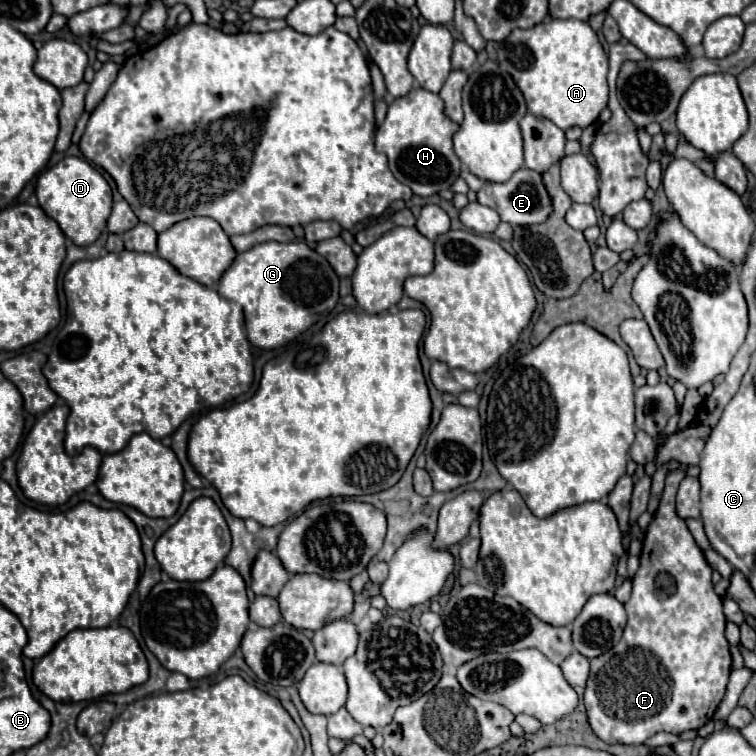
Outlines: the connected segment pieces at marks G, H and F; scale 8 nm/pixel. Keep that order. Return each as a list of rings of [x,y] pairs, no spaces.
[[[267,241],[239,253],[221,277],[217,291],[227,301],[237,301],[243,307],[251,345],[275,349],[293,341],[315,323],[317,315],[337,305],[339,277],[329,261],[307,243]]]
[[[417,87],[409,95],[389,103],[389,113],[377,131],[375,147],[389,157],[389,169],[397,181],[411,187],[419,197],[431,197],[451,189],[461,175],[461,161],[453,151],[453,135],[457,129],[459,125],[445,117],[441,97]]]
[[[677,469],[667,475],[661,503],[649,523],[639,557],[639,569],[633,583],[631,599],[625,603],[627,627],[621,641],[607,653],[591,659],[591,675],[585,689],[585,709],[591,731],[605,743],[641,745],[651,735],[667,731],[679,735],[689,729],[703,727],[717,711],[729,681],[731,651],[725,637],[725,615],[721,597],[713,591],[711,565],[689,533],[685,521],[675,511],[675,493],[685,479],[685,471]]]

